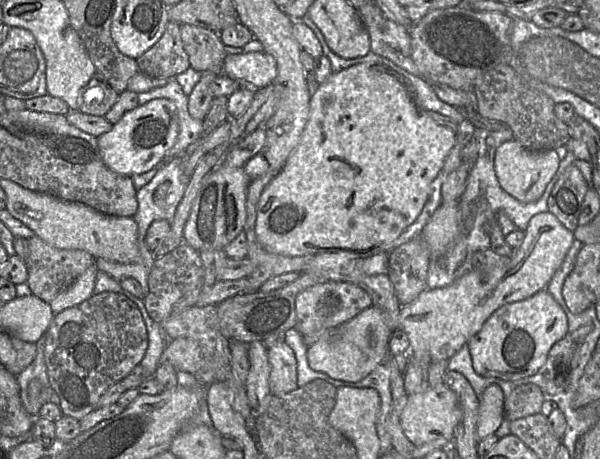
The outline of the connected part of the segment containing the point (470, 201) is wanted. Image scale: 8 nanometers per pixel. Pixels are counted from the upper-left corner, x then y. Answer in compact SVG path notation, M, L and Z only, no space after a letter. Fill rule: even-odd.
M507 126L499 131L476 129L474 139L478 142L477 158L468 175L465 192L458 201L460 232L442 254L432 255L427 270L426 285L428 289L449 286L472 270L472 255L476 251L490 248L489 222L499 214L506 214L515 224L517 230L525 231L533 216L548 212L548 197L555 183L561 177L561 175L554 175L537 201L531 203L519 202L501 188L494 166L496 150L503 143L513 139L512 130Z

